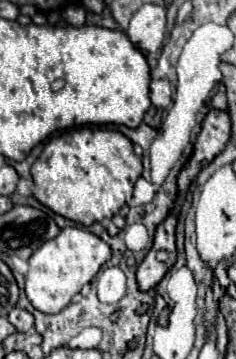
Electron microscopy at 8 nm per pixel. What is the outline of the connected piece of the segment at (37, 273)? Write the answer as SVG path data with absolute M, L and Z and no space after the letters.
M78 227L62 229L54 239L42 243L28 259L30 271L26 275L26 295L30 303L42 313L60 313L72 297L94 279L110 255L110 247L98 235Z

